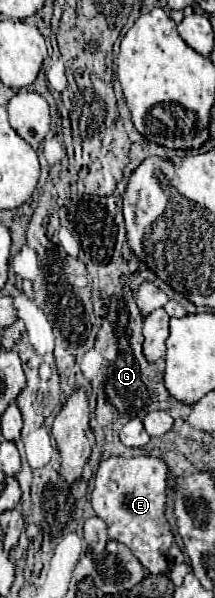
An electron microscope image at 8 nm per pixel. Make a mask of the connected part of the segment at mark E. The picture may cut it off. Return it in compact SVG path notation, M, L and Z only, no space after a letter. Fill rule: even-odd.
M110 457L100 463L94 491L92 507L98 517L108 523L108 537L124 543L150 573L164 573L168 569L168 551L174 543L170 527L164 519L166 503L166 479L168 467L156 457Z

